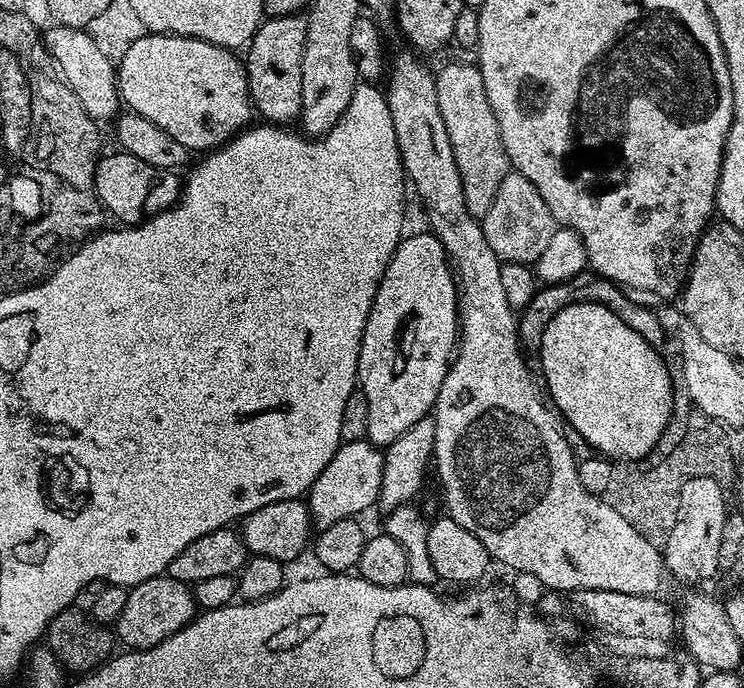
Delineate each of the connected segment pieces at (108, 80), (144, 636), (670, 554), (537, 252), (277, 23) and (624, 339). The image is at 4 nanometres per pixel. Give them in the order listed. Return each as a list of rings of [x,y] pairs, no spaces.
[[[52,26],[52,29],[48,33],[45,31],[42,37],[51,63],[58,69],[64,83],[70,86],[70,90],[74,90],[78,102],[82,102],[82,110],[86,110],[86,114],[90,114],[94,121],[111,121],[117,115],[116,104],[121,103],[120,93],[116,87],[117,65],[98,50],[85,29]]]
[[[167,574],[143,580],[140,584],[127,589],[126,606],[122,614],[114,621],[114,632],[128,650],[143,650],[158,646],[166,638],[178,634],[198,615],[198,605],[193,589],[178,582]]]
[[[690,477],[682,487],[680,505],[673,528],[666,535],[668,545],[663,545],[664,567],[680,580],[708,580],[720,564],[720,547],[724,544],[724,523],[728,516],[724,513],[724,488],[721,481],[712,477]]]
[[[510,170],[502,178],[498,190],[494,194],[494,202],[482,218],[486,242],[490,242],[490,250],[501,262],[510,264],[535,265],[538,258],[550,243],[550,234],[557,230],[556,219],[550,214],[546,202],[542,202],[542,194],[534,190],[530,178],[522,178],[522,174]]]
[[[304,14],[265,19],[246,45],[248,94],[261,121],[288,126],[299,121],[302,110],[302,50],[308,18]]]
[[[577,302],[567,304],[562,311],[556,315],[546,326],[544,337],[540,339],[538,357],[540,364],[544,367],[544,380],[548,383],[548,392],[552,395],[551,403],[556,403],[555,411],[564,415],[564,420],[573,428],[576,436],[586,438],[589,449],[595,450],[599,455],[613,461],[626,460],[622,462],[640,462],[643,456],[648,456],[656,448],[656,443],[664,436],[664,431],[668,428],[668,419],[672,416],[672,380],[668,377],[668,368],[660,361],[660,356],[653,345],[647,344],[630,326],[622,322],[622,318],[615,316],[606,306],[601,304],[590,304],[587,302]]]

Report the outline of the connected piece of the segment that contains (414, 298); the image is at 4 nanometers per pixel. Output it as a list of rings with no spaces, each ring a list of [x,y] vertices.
[[[423,230],[417,236],[405,235],[394,250],[380,279],[370,314],[360,343],[358,358],[358,388],[366,394],[368,407],[367,441],[387,446],[402,438],[414,422],[433,411],[438,390],[452,363],[458,344],[458,293],[456,277],[448,263],[442,242],[431,231]]]

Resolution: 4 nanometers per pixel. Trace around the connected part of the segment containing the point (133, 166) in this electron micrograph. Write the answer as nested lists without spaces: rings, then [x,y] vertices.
[[[115,150],[96,161],[96,197],[109,217],[124,226],[135,226],[151,220],[160,212],[173,207],[180,199],[182,180],[175,171],[158,169],[136,158],[134,154]]]

